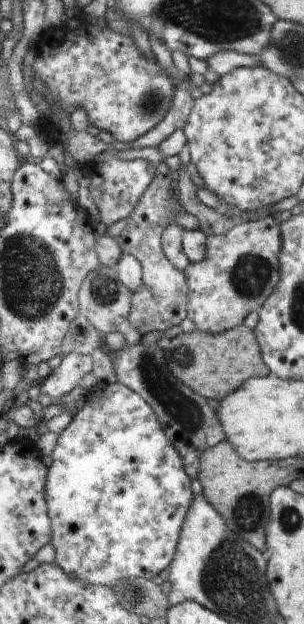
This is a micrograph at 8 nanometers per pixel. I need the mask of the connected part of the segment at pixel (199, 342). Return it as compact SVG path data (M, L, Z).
M245 324L218 334L199 330L182 333L174 339L162 338L159 345L163 347L164 358L172 376L206 400L220 401L239 389L249 378L270 375L262 360L254 331Z

